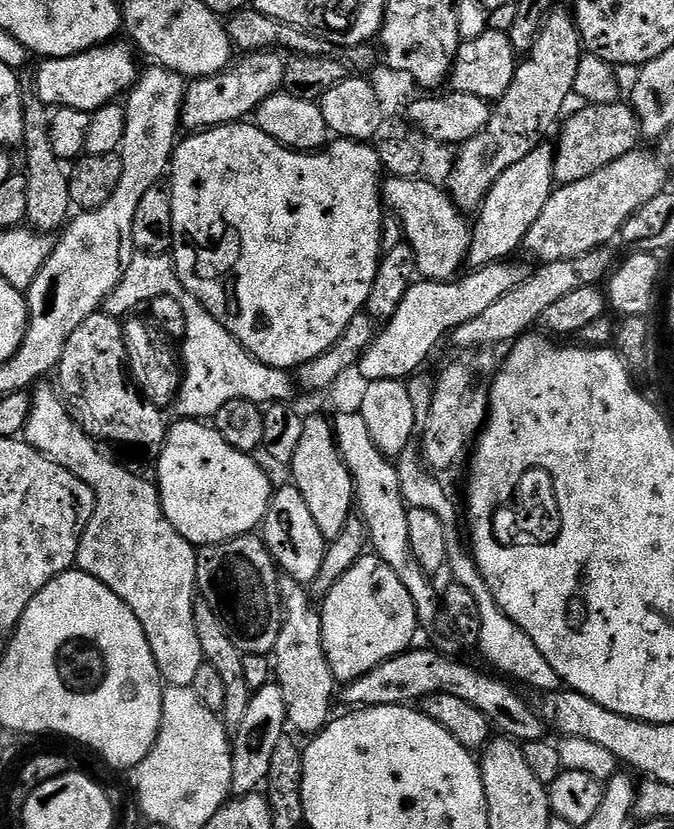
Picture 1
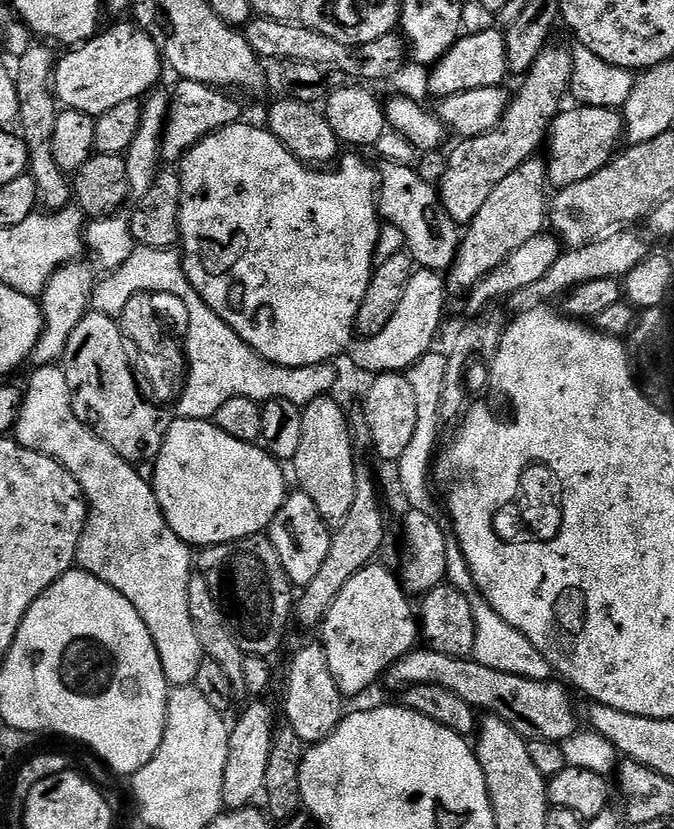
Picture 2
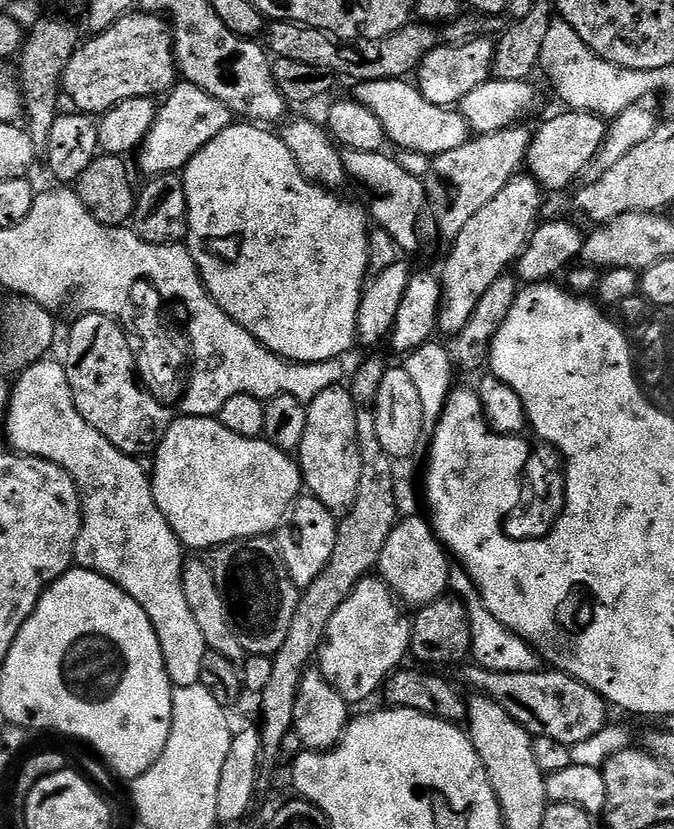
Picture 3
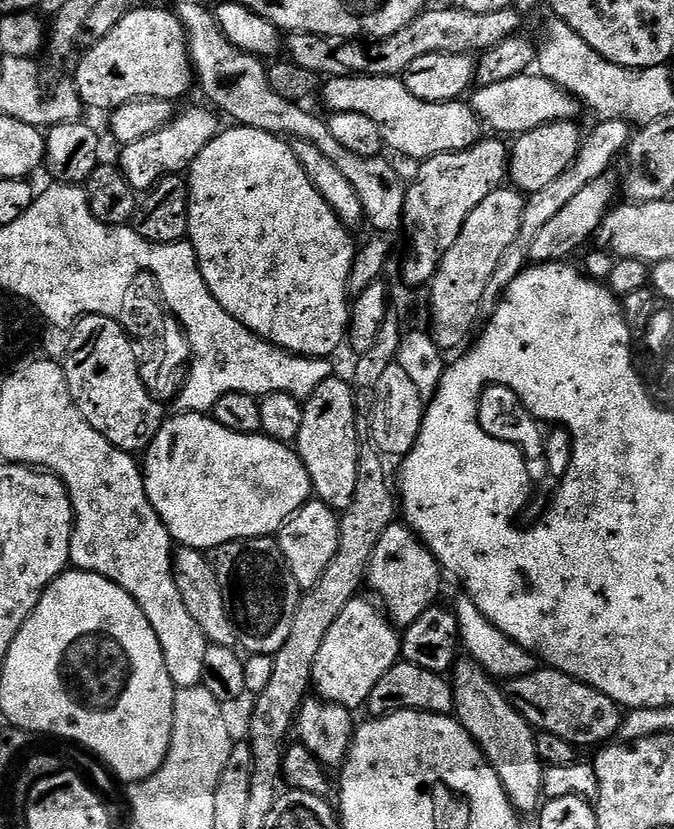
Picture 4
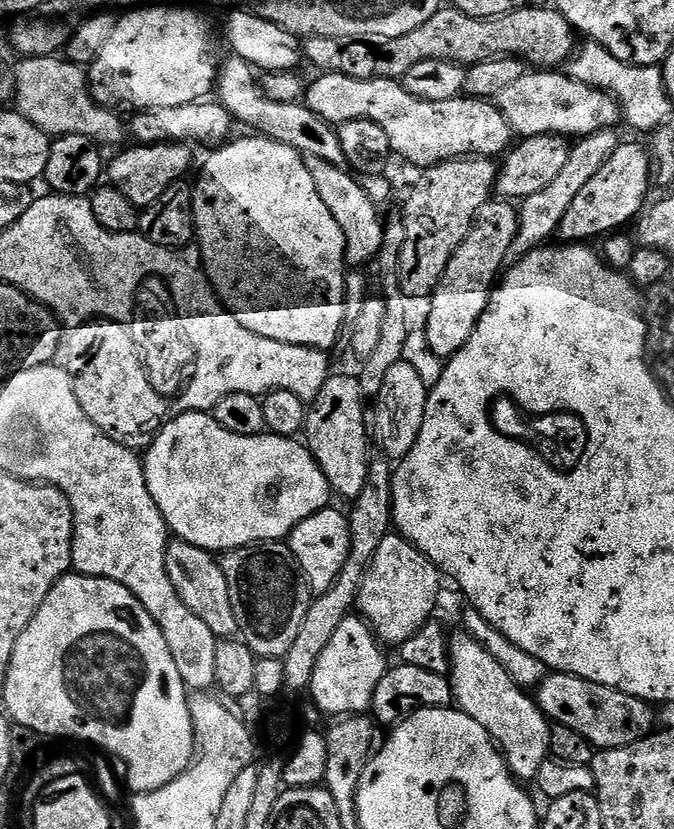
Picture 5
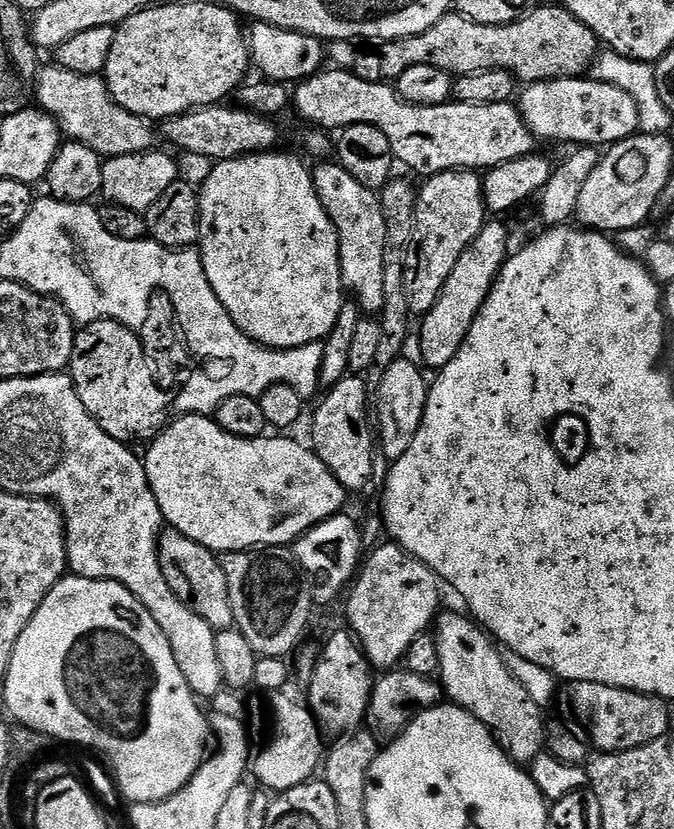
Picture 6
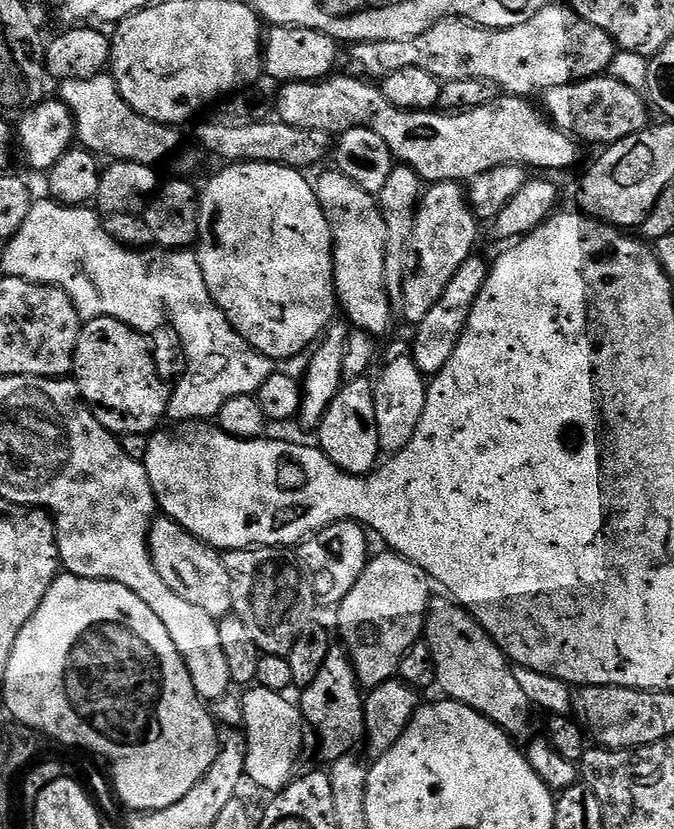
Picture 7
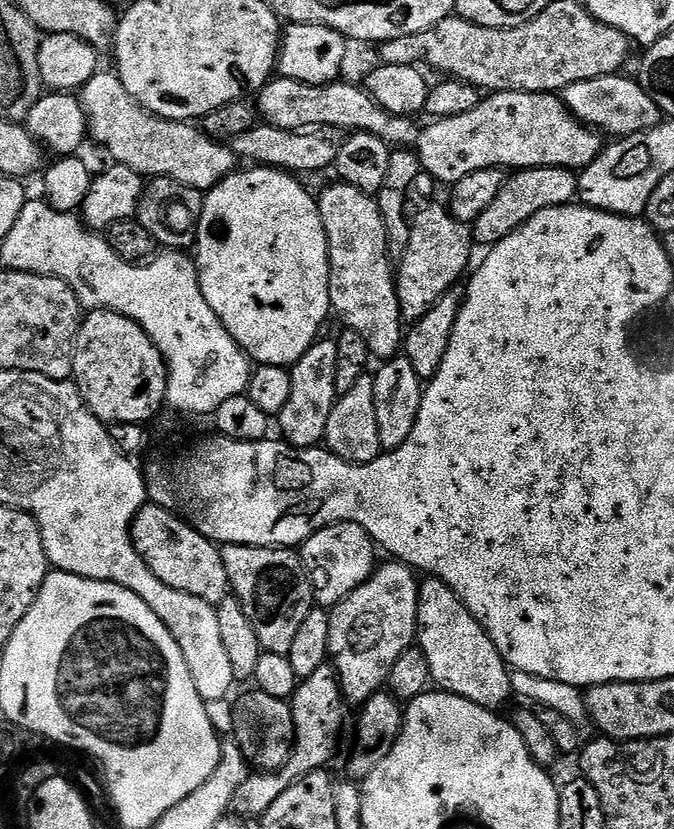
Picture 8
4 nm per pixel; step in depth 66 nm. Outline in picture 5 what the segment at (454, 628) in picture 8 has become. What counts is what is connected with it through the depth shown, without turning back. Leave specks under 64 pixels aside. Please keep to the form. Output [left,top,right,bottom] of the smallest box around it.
[448,631,553,782]

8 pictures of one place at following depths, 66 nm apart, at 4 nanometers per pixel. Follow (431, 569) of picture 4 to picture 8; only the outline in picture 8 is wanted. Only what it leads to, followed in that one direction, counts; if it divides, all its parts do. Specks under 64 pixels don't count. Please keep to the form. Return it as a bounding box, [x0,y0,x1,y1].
[330,562,420,706]

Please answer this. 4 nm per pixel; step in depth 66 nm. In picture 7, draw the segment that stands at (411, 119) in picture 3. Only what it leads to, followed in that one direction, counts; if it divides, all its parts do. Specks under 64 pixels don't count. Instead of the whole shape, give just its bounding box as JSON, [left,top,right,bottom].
[274,74,579,184]

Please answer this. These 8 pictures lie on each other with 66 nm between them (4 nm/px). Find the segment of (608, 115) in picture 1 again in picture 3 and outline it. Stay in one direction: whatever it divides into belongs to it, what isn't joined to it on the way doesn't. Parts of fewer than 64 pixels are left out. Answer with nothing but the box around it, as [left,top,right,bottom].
[527,111,608,193]

